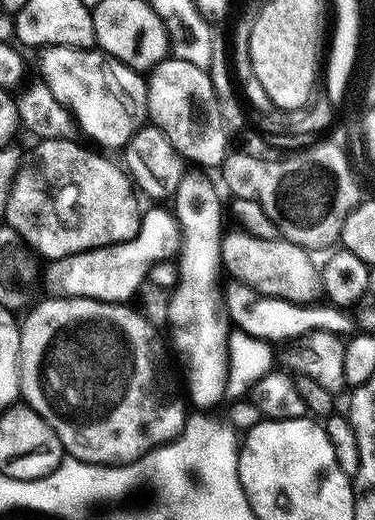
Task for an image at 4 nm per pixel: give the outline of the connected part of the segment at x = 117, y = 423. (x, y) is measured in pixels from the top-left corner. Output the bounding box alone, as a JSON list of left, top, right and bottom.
[20,297,186,467]

